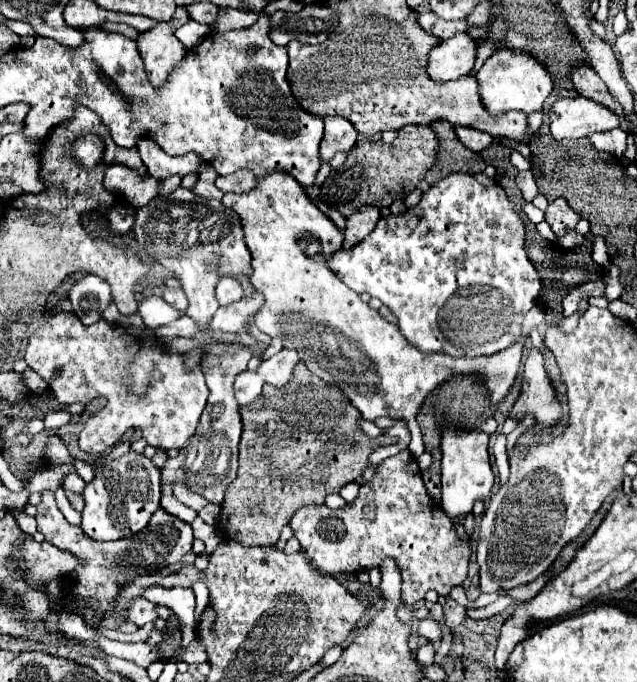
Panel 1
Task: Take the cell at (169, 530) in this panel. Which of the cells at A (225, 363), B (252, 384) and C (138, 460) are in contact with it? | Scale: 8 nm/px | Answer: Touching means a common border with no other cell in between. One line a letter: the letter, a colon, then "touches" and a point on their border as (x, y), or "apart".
A: touches (175, 516)
B: apart
C: touches (118, 538)

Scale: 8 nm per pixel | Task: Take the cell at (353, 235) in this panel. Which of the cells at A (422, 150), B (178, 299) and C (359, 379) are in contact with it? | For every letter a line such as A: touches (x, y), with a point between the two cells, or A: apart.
A: touches (362, 206)
B: apart
C: touches (343, 238)

